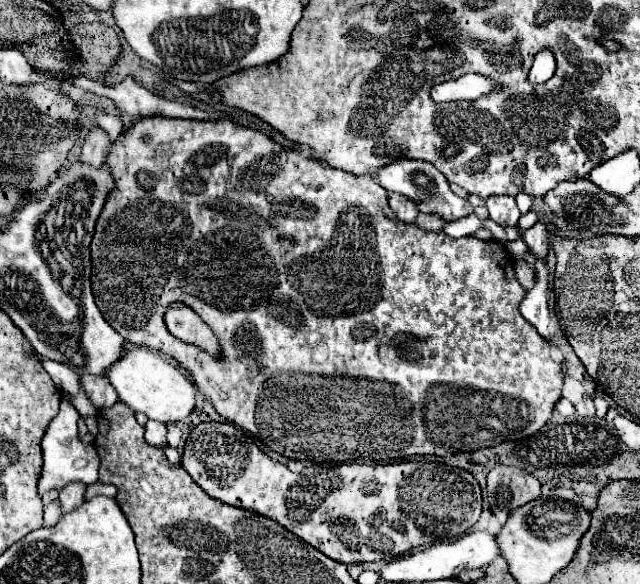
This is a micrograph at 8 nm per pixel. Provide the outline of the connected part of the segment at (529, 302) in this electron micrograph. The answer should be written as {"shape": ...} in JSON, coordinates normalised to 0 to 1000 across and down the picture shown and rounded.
{"shape":[[[834,442],[841,478],[838,478],[838,488],[816,512],[813,536],[816,536],[816,543],[822,543],[841,563],[841,570],[847,570],[850,580],[859,580],[859,570],[856,570],[856,557],[859,557],[859,533],[856,533],[859,464],[856,464],[853,447]]]}

